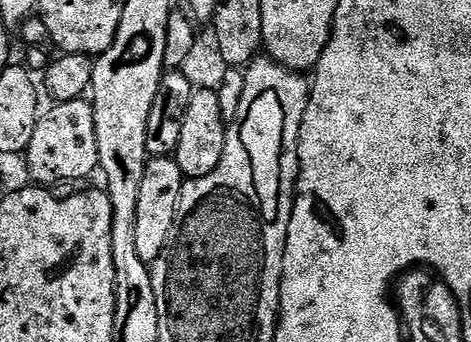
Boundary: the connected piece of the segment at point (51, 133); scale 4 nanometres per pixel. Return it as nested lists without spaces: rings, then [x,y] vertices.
[[[86,98],[55,103],[52,111],[40,118],[33,133],[33,141],[25,152],[27,171],[36,184],[48,189],[54,183],[75,183],[87,179],[99,171],[99,149],[97,147],[97,125],[94,106]]]

